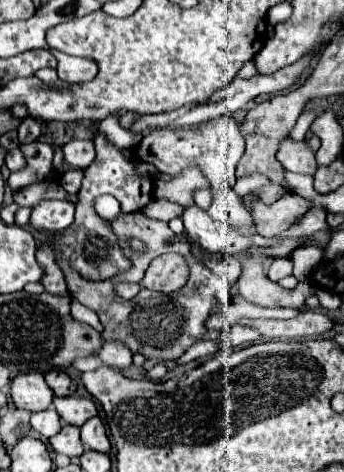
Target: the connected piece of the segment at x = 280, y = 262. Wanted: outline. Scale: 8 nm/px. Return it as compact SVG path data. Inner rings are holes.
M275 259L273 264L271 264L268 269L268 277L271 277L274 282L278 282L279 279L283 279L284 277L288 276L291 269L292 263L289 261L289 259Z

